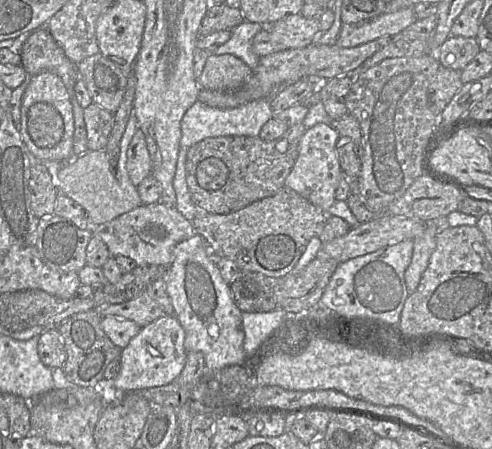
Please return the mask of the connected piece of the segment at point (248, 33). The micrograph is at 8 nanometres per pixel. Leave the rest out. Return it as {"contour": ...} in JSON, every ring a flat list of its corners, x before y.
{"contour":[[243,20,231,30,231,37,228,41,213,52,210,52,210,54,234,55,244,61,254,71,259,64,260,57,253,51,252,40,258,32,265,28,268,28,268,26]]}

